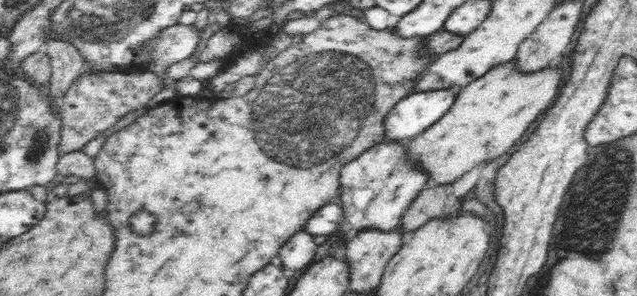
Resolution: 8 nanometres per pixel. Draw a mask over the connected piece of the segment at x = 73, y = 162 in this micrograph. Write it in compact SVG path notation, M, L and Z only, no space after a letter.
M73 150L69 154L65 154L57 161L57 174L53 182L47 184L48 199L52 199L53 195L49 192L53 186L62 184L66 176L77 176L80 179L89 179L97 174L94 157L89 157L80 150Z

